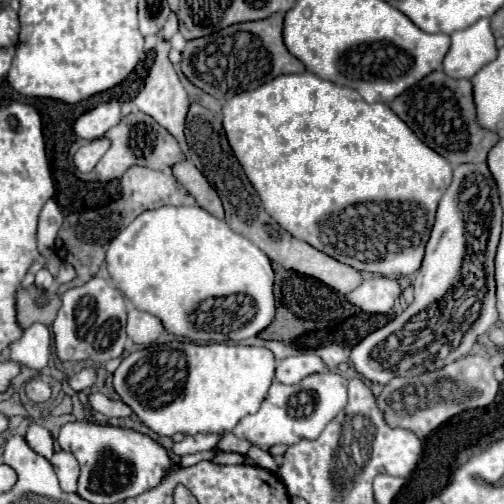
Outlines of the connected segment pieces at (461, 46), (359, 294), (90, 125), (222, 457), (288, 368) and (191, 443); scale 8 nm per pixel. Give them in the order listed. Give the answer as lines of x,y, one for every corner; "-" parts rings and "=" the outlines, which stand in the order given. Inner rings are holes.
482,18
452,34
450,52
444,58
444,72
452,78
472,78
484,64
496,58
496,52
498,48
490,30
490,20
=
372,276
346,294
346,300
368,314
388,314
400,296
400,284
394,278
=
110,100
106,104
96,106
94,110
82,114
74,124
74,132
76,132
76,136
80,136
84,140
96,140
96,138
102,138
112,126
116,126
120,122
120,118
122,118
120,102
=
220,452
212,458
216,464
240,464
244,460
242,454
234,454
234,452
=
298,354
276,364
276,380
282,384
298,384
310,374
324,372
326,364
314,354
=
196,434
196,436
186,436
182,442
176,442
172,446
172,452
176,456
186,456
202,450
212,450
218,444
220,436
218,434

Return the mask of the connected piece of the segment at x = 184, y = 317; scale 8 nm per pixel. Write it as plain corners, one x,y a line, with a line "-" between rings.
162,206
142,212
110,242
106,268
134,308
160,318
166,332
190,342
238,342
260,334
274,320
274,272
268,256
200,206

